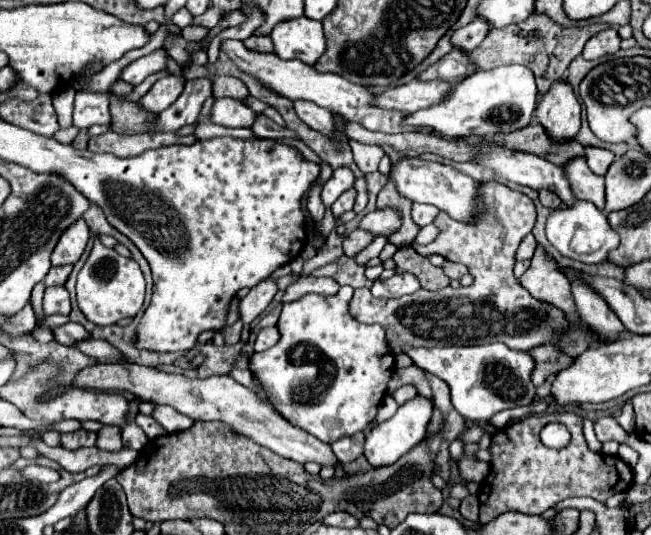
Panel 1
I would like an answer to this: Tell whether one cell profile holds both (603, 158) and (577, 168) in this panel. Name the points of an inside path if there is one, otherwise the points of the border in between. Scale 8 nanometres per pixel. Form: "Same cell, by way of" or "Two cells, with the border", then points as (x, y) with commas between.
Two cells, with the border (584, 155), (587, 164), (589, 165), (589, 168), (596, 175), (604, 176)

